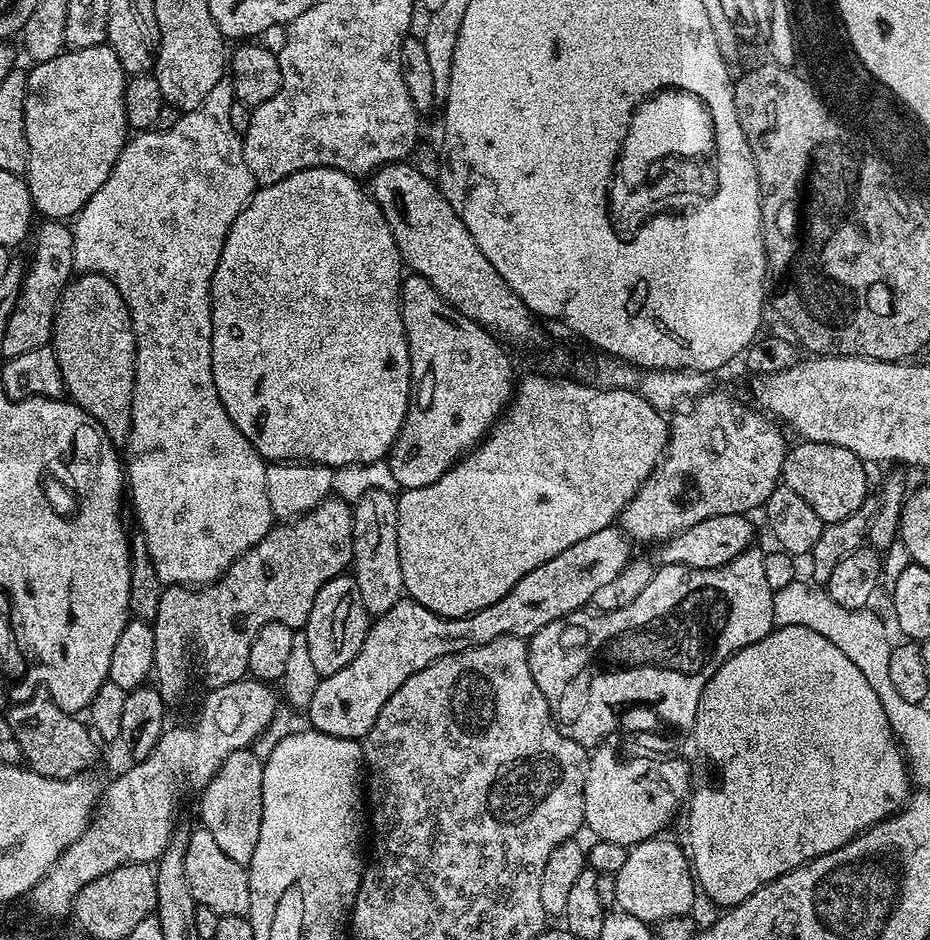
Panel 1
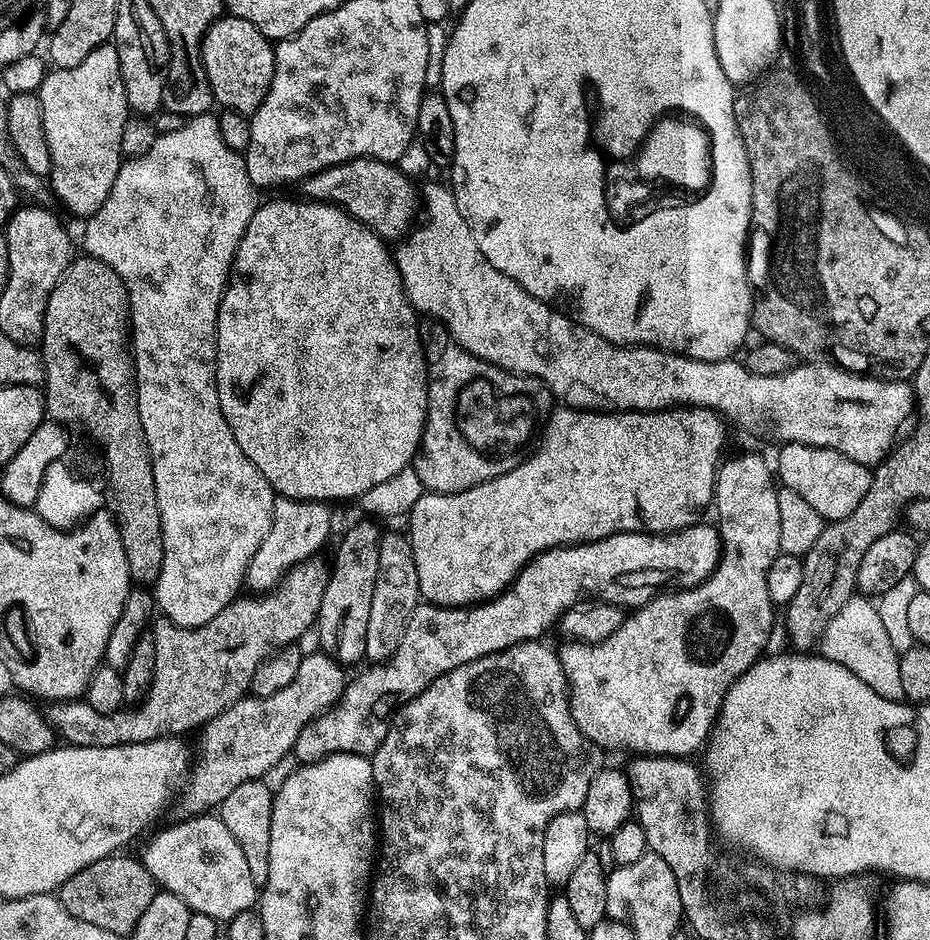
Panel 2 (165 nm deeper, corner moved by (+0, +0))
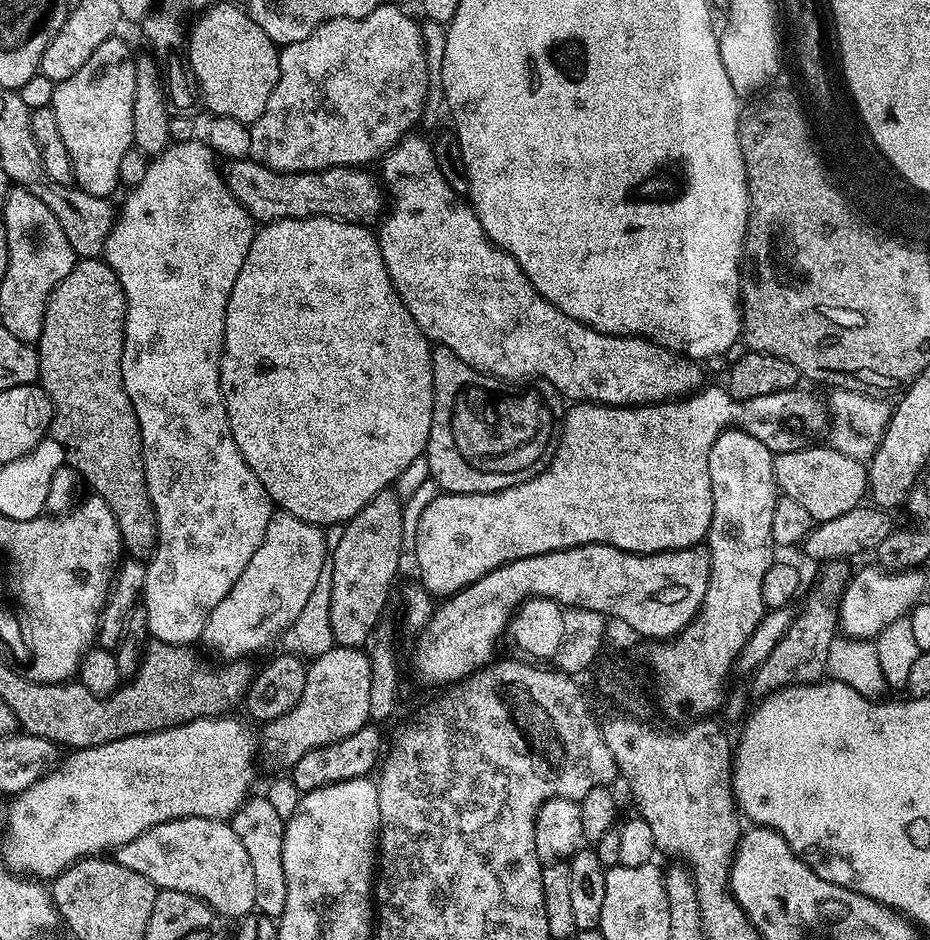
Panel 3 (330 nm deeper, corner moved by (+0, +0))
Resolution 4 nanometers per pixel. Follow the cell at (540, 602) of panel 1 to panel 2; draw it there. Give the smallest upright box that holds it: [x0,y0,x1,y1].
[294,522,722,764]

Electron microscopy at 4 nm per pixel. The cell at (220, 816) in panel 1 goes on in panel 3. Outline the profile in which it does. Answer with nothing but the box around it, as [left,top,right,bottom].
[230,794,287,917]

